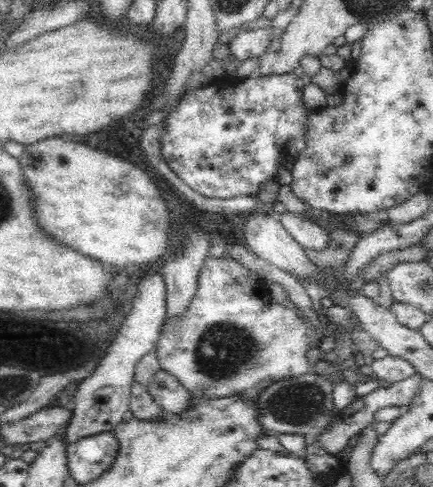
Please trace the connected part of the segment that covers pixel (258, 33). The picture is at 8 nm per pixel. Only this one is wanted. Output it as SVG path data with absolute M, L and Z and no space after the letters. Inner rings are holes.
M274 27L255 28L250 31L240 31L228 43L232 56L240 63L251 57L261 56L265 51L269 51L268 46L273 32L280 37L282 31L271 30Z

